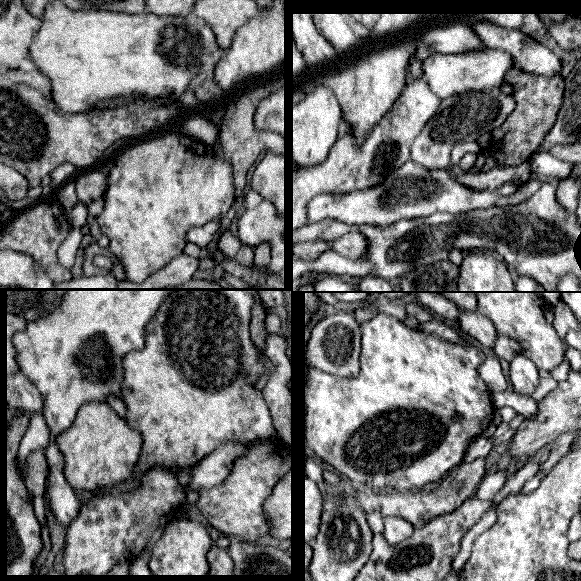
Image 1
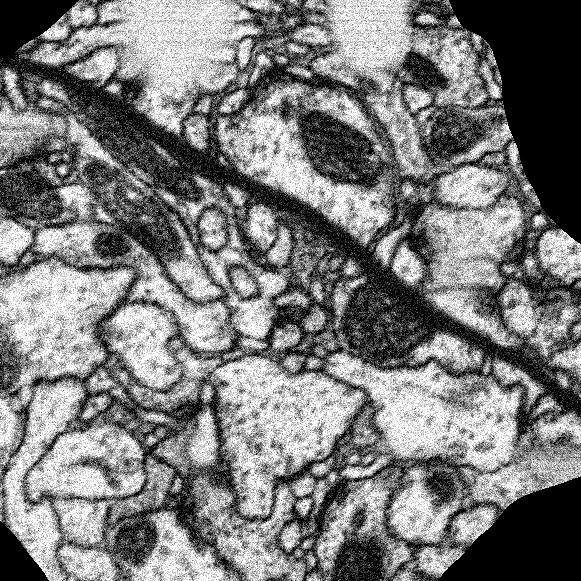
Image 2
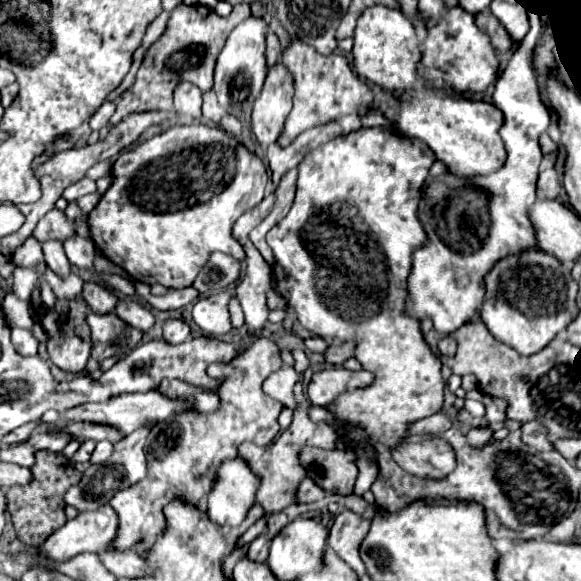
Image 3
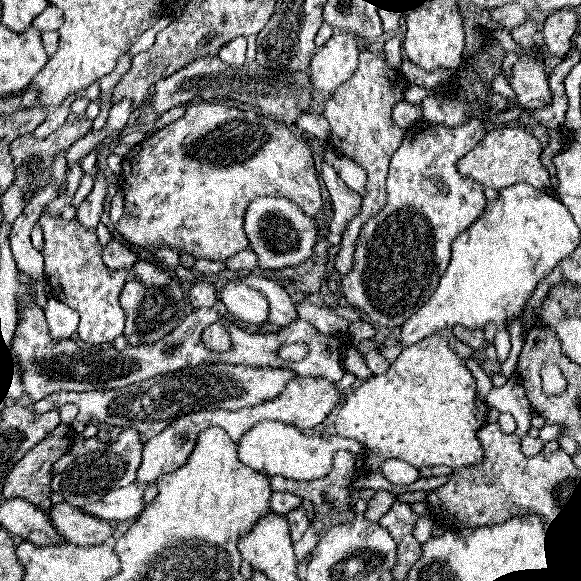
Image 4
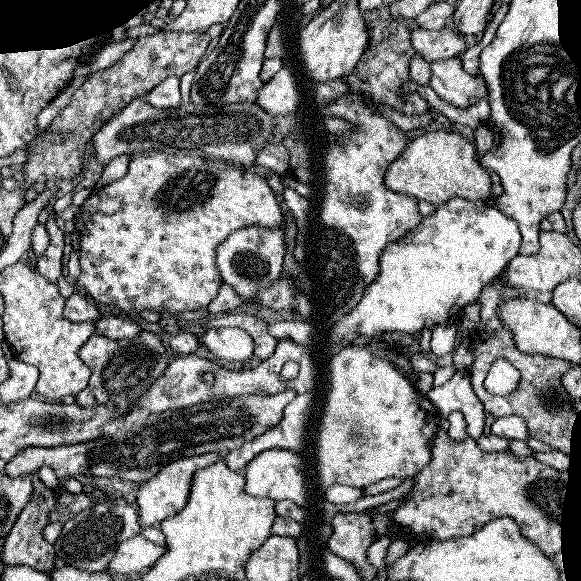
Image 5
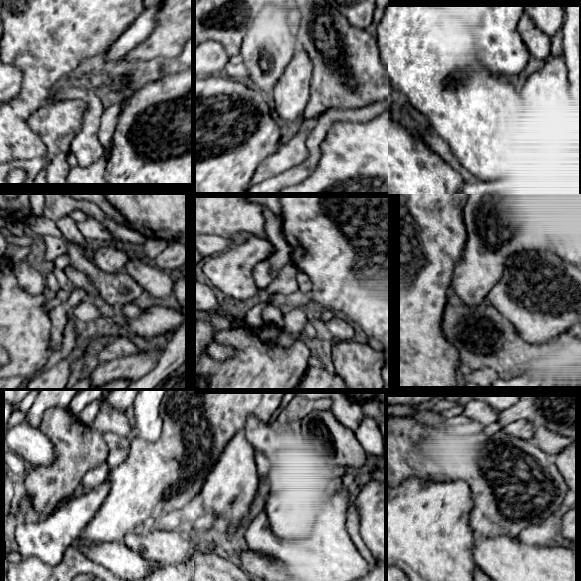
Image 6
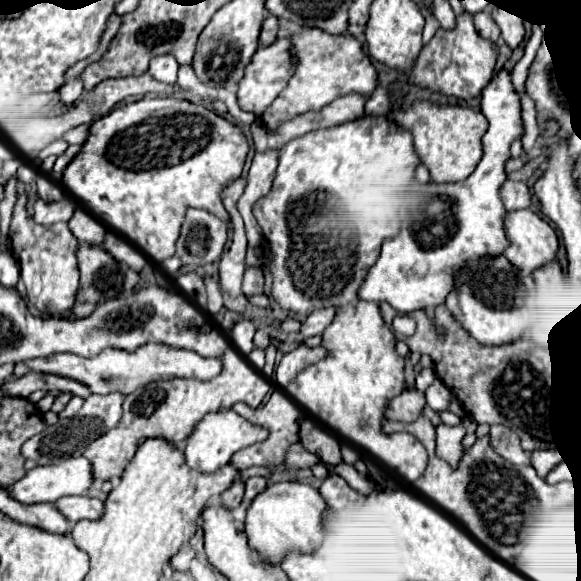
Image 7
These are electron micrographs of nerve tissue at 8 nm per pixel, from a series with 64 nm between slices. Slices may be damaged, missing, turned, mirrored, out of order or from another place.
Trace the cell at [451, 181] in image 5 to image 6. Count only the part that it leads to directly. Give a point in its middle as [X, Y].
[418, 46]

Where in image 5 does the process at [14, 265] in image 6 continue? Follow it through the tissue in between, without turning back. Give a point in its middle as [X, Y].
[23, 379]

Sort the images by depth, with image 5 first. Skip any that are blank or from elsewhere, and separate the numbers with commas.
5, 4, 2, 1, 7, 3, 6

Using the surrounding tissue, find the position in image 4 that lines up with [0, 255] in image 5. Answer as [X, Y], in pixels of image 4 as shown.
[45, 189]

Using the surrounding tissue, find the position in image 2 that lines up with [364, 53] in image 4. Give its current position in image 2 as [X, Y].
[509, 203]

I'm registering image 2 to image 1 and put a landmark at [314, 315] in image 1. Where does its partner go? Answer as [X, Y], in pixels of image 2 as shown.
[307, 237]

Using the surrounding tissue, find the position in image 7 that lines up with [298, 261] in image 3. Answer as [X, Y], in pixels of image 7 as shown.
[275, 240]

